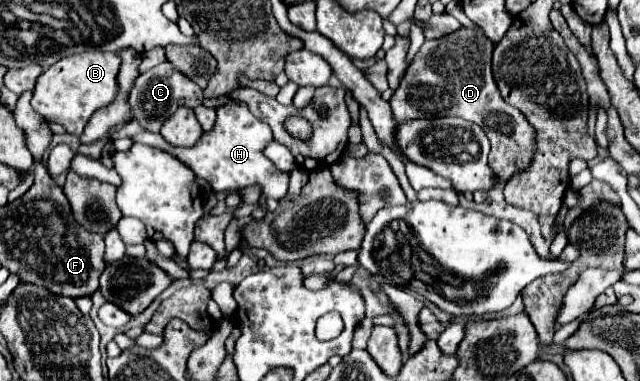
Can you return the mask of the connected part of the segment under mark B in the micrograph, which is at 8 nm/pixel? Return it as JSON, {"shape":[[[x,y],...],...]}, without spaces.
{"shape":[[[79,53],[67,55],[61,61],[53,63],[35,85],[33,107],[45,119],[51,119],[65,127],[67,133],[79,137],[93,111],[109,105],[117,93],[117,73],[121,59],[115,53]]]}

